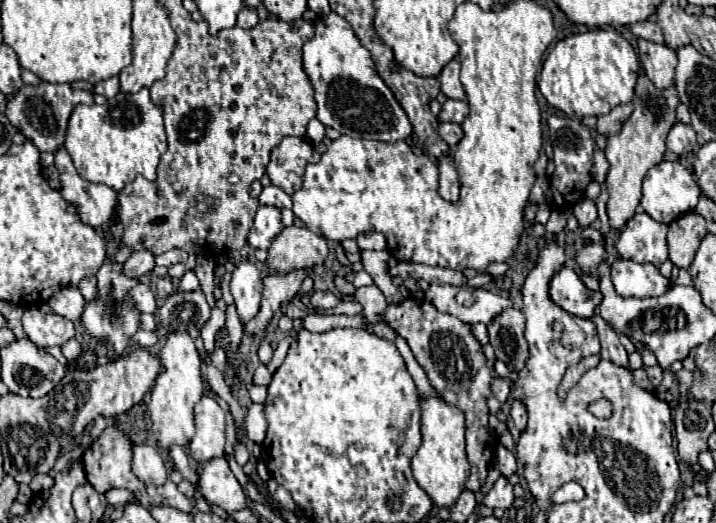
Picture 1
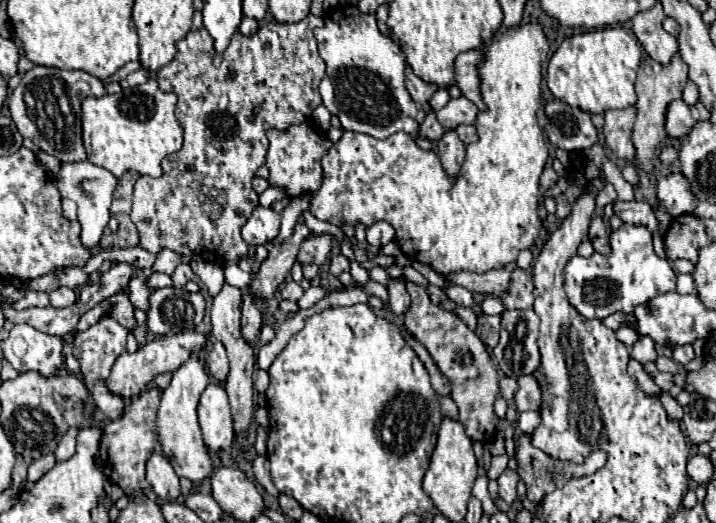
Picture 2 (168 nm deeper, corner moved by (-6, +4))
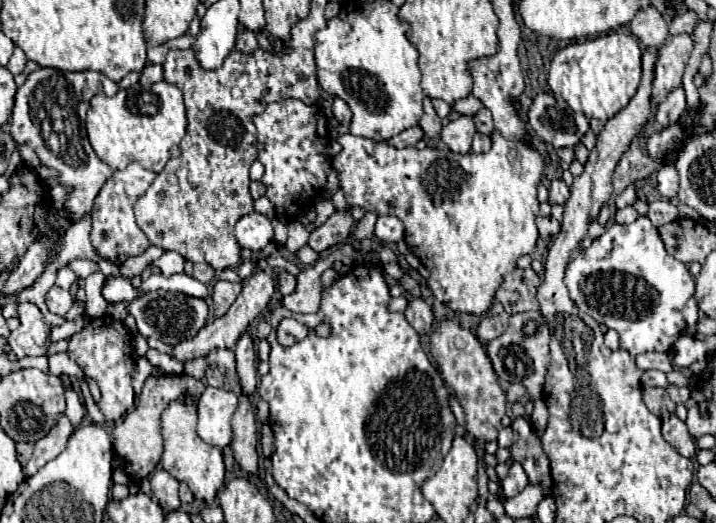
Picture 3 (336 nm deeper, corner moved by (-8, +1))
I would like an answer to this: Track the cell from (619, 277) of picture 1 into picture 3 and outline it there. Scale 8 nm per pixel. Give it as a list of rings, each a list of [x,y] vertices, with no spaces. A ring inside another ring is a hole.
[[[639,217],[629,225],[611,223],[589,249],[579,249],[565,269],[565,285],[571,293],[573,303],[583,313],[591,315],[597,323],[615,329],[621,337],[621,347],[627,349],[633,357],[645,351],[671,349],[683,329],[683,305],[695,291],[695,281],[689,275],[687,265],[665,251],[659,231],[647,217]]]

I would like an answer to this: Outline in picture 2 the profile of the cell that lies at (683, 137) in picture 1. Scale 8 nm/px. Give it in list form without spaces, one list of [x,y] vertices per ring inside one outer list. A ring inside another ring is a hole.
[[[673,100],[667,106],[667,116],[665,116],[665,132],[671,138],[683,138],[691,128],[695,120],[689,112],[689,106],[683,100]]]

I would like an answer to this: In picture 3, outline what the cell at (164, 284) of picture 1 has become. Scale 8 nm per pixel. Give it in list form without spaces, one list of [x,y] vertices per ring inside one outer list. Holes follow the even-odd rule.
[[[187,261],[185,263],[185,273],[189,277],[199,279],[201,283],[209,283],[215,277],[215,271],[213,271],[213,267],[209,267],[209,263],[191,263],[191,261]]]

